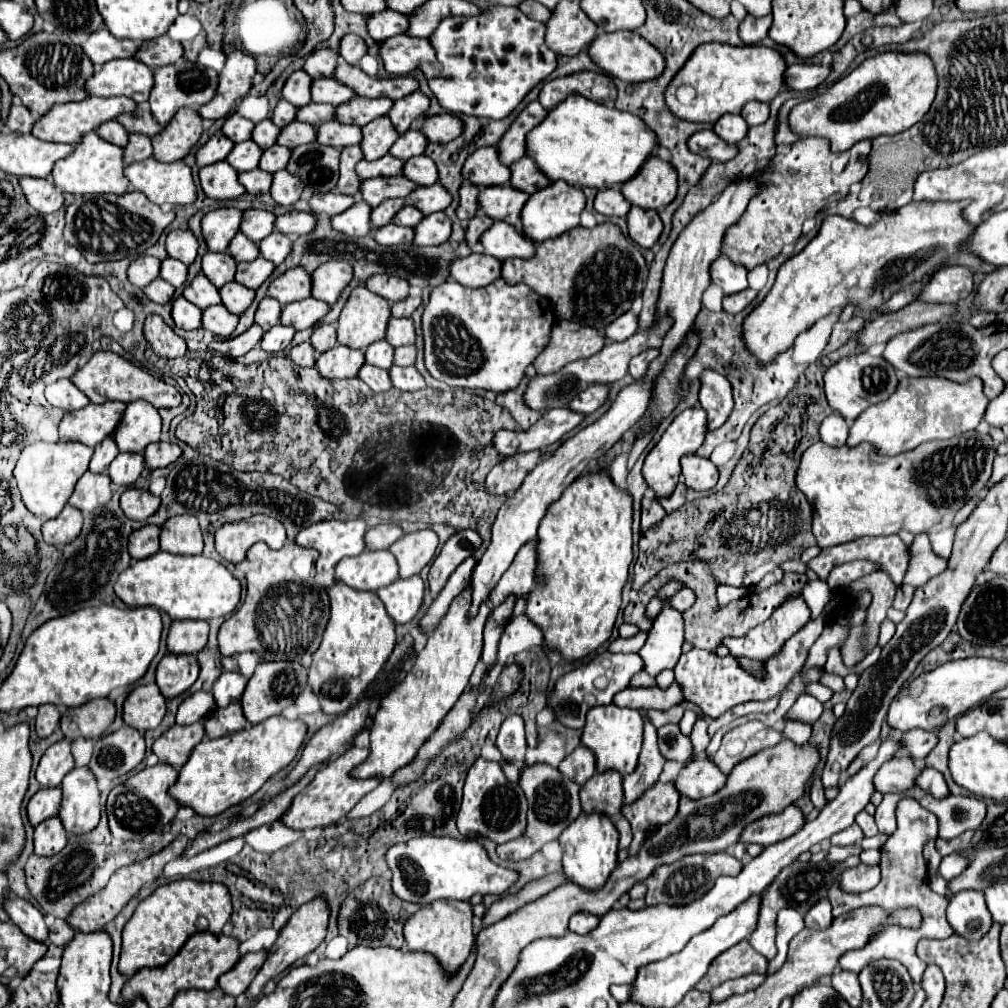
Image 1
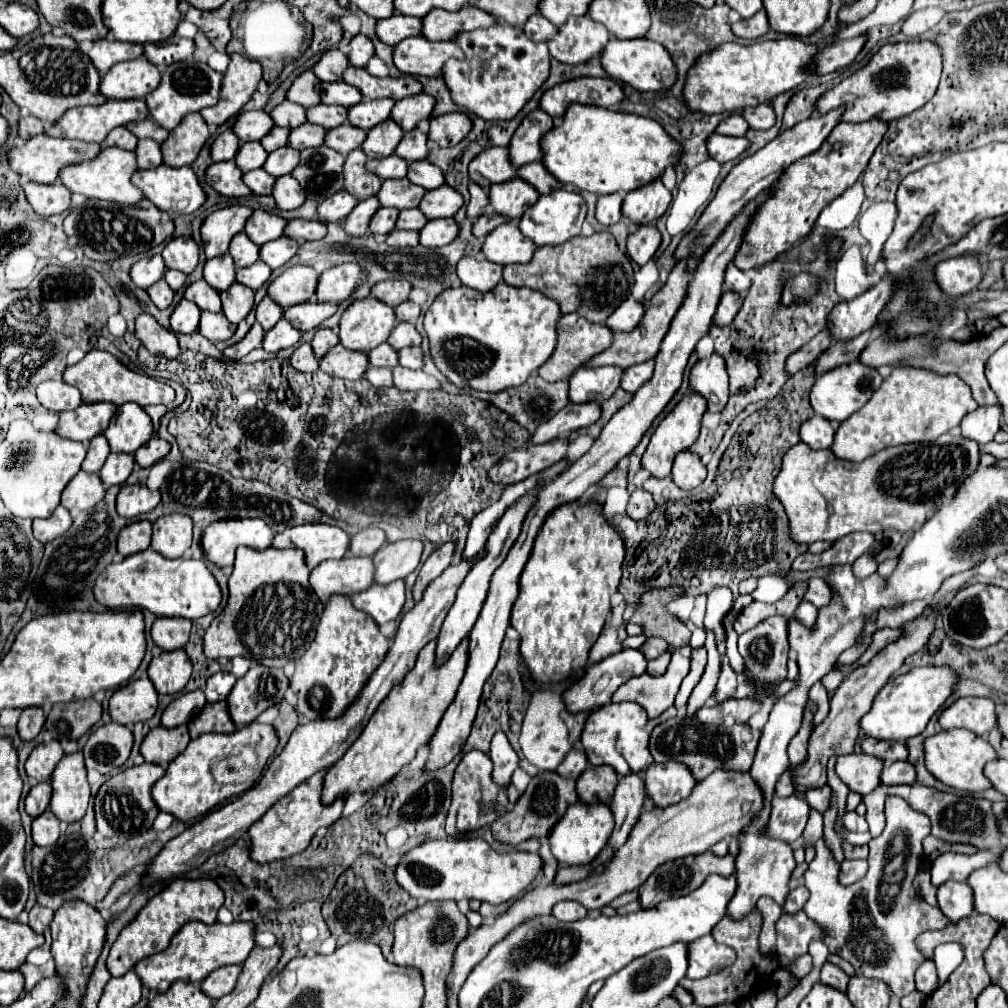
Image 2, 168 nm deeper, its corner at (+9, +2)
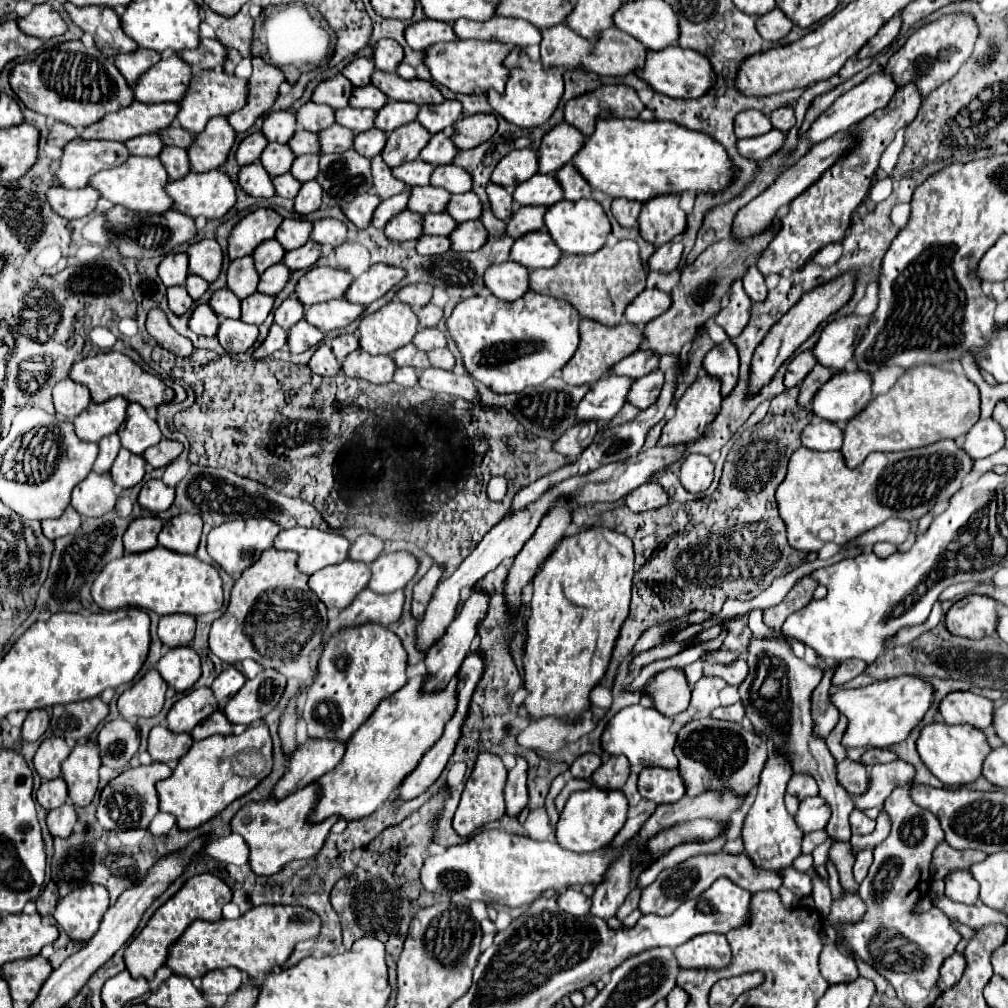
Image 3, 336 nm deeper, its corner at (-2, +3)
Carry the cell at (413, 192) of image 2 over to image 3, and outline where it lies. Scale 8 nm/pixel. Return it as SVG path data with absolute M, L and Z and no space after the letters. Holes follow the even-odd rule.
M417 186L411 190L409 208L419 214L429 212L445 212L445 204L449 204L449 192L435 186Z

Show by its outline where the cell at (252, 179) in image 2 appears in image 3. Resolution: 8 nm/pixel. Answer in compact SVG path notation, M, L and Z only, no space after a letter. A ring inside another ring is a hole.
M291 174L275 176L273 184L275 184L275 190L277 190L277 196L283 196L283 198L295 198L299 188L301 188L301 182L297 178L293 178Z

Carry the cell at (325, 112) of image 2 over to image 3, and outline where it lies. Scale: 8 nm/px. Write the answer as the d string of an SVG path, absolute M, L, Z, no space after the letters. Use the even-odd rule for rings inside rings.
M351 106L341 108L341 110L335 112L337 124L353 130L355 134L365 132L365 130L371 130L375 116L377 116L375 110L359 110L359 108L351 108Z

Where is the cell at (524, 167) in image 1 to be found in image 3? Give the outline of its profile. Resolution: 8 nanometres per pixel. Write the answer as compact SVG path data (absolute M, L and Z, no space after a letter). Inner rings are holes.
M569 162L565 168L561 168L557 174L559 184L565 190L565 198L567 200L581 200L581 198L589 198L593 188L589 188L589 182L577 172L577 168Z

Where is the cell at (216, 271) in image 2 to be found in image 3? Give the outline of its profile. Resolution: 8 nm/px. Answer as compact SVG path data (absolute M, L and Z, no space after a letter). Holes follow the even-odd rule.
M245 256L245 258L237 258L229 264L229 272L227 272L227 284L233 290L235 296L239 296L241 300L255 294L257 292L257 284L259 284L259 274L255 270L253 258Z

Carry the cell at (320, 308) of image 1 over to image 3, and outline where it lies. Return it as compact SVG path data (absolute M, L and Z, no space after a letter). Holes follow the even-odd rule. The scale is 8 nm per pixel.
M345 298L313 304L305 310L305 320L323 332L345 328L365 312L365 306L353 304Z

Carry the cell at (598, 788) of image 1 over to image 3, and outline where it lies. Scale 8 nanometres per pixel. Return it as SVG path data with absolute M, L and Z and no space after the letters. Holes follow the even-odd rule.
M611 756L593 772L593 784L601 790L619 790L629 778L629 760L625 756Z

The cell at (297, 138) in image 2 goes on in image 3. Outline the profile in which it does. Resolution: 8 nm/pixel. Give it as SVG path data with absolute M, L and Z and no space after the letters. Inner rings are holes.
M333 124L331 128L319 132L319 140L321 140L321 152L329 154L341 154L345 150L349 150L353 146L353 138L355 134L349 128L343 128L339 124Z

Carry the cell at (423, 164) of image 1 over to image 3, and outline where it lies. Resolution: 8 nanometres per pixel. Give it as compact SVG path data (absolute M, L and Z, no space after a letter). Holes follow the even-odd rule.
M437 166L433 176L431 176L431 184L433 186L441 186L445 190L449 190L451 194L465 194L469 190L473 190L473 178L469 176L469 172L465 172L459 166Z

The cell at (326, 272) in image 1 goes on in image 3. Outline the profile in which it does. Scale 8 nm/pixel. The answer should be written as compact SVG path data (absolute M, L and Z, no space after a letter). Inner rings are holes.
M373 264L365 274L361 274L359 278L353 280L345 298L355 304L369 306L371 302L383 298L403 278L405 278L403 268L395 268L395 266L387 266L387 264Z

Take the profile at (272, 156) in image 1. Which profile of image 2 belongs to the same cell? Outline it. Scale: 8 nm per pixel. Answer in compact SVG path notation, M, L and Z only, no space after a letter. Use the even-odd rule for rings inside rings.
M282 147L276 149L274 153L268 153L266 165L262 167L266 173L280 177L280 175L288 175L296 165L298 165L298 155L300 151L292 149L292 147Z

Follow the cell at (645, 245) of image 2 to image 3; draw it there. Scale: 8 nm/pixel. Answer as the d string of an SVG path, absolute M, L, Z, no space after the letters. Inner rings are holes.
M675 238L669 244L663 244L655 250L655 254L649 258L649 268L655 272L675 272L679 268L683 254L683 242L681 238Z

